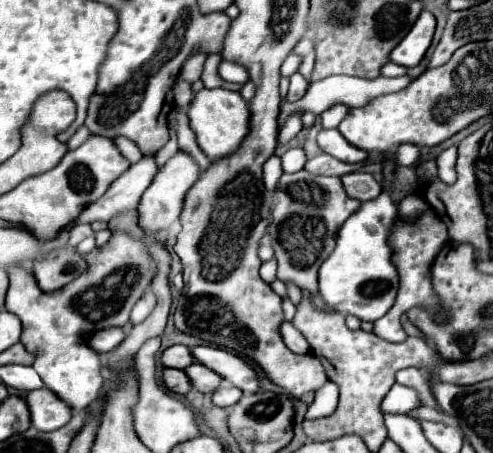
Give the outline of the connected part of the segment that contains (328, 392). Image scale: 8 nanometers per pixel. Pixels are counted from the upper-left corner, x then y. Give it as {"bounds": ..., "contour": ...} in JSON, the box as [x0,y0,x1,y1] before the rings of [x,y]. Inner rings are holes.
{"bounds":[306,381,338,419],"contour":[[[328,381],[324,387],[320,387],[316,391],[316,399],[308,407],[306,417],[308,419],[326,417],[326,415],[330,415],[336,409],[336,405],[338,405],[338,385],[332,381]]]}

